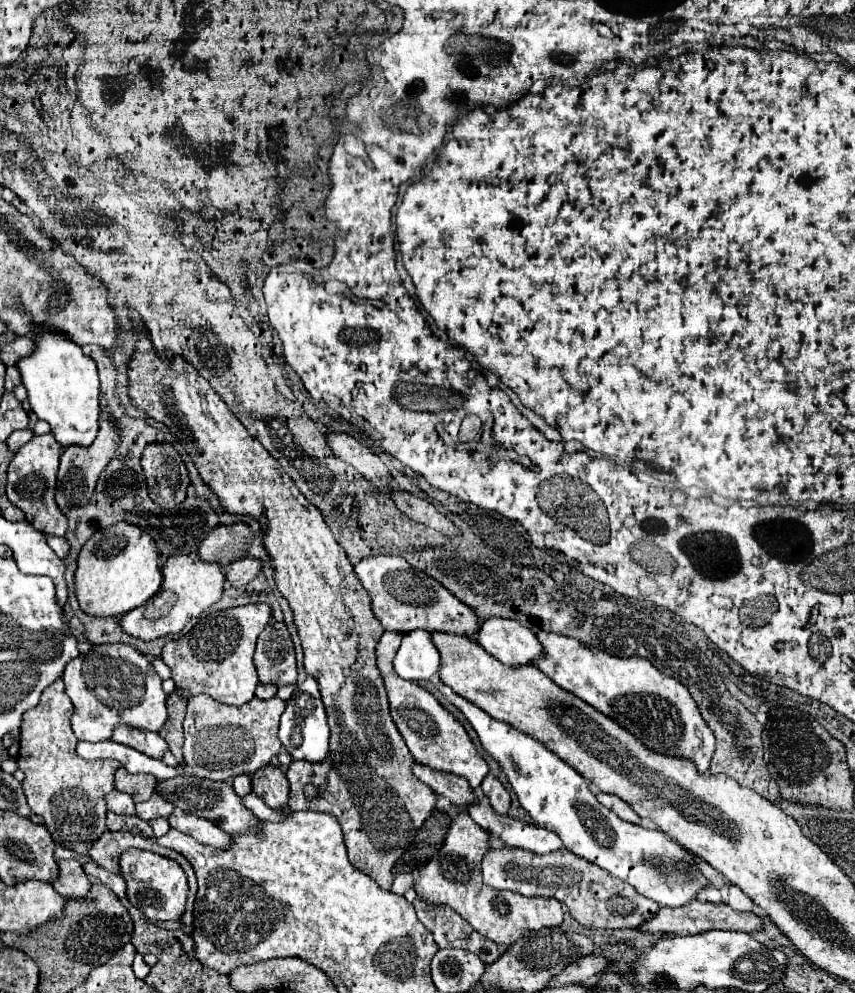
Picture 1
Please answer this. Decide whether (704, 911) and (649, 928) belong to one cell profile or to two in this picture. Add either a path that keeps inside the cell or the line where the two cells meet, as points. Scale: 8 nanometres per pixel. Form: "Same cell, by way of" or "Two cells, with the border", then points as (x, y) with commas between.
Same cell, by way of (682, 916)

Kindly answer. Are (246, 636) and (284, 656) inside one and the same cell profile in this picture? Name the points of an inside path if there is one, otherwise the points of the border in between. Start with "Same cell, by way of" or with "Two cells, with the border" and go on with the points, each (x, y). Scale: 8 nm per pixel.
Two cells, with the border (259, 683), (256, 667), (254, 666), (253, 657), (259, 633), (262, 632), (262, 630), (264, 630), (264, 628), (269, 624), (269, 621), (271, 620)

